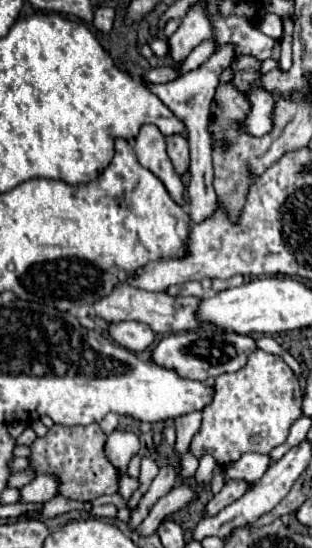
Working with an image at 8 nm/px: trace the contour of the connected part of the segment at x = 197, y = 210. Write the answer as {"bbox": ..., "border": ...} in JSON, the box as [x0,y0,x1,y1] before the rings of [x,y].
{"bbox":[145,43,235,223],"border":[[[231,43],[219,45],[205,63],[201,63],[197,69],[177,77],[175,81],[169,81],[169,83],[145,83],[145,87],[151,93],[155,93],[187,129],[189,147],[191,147],[191,165],[189,165],[189,173],[191,173],[189,197],[191,197],[191,201],[189,201],[189,215],[191,215],[193,223],[203,221],[217,207],[217,195],[215,195],[215,189],[213,189],[213,165],[211,165],[213,143],[211,143],[211,133],[209,133],[207,127],[209,127],[209,119],[211,119],[213,93],[215,93],[215,89],[219,85],[221,73],[231,65],[231,59],[235,59],[235,45],[231,45]]]}

